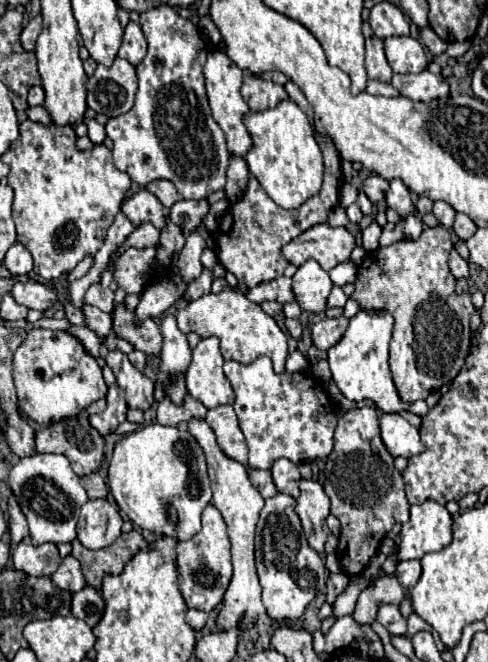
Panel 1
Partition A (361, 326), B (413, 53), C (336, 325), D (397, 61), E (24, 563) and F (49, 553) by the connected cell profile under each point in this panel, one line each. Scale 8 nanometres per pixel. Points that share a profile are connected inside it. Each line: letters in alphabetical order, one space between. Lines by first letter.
A
B D
C
E F

